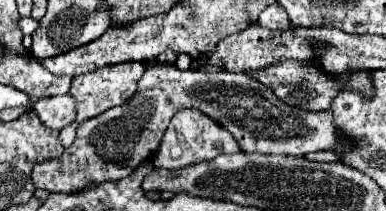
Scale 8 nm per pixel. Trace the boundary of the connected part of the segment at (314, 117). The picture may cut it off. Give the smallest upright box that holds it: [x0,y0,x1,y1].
[32,62,340,194]

